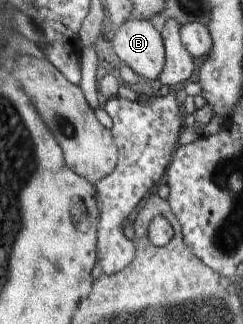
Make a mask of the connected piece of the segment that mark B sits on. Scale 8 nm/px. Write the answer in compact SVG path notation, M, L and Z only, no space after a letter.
M128 18L112 34L110 50L144 81L158 82L164 70L165 48L156 27L146 19Z

